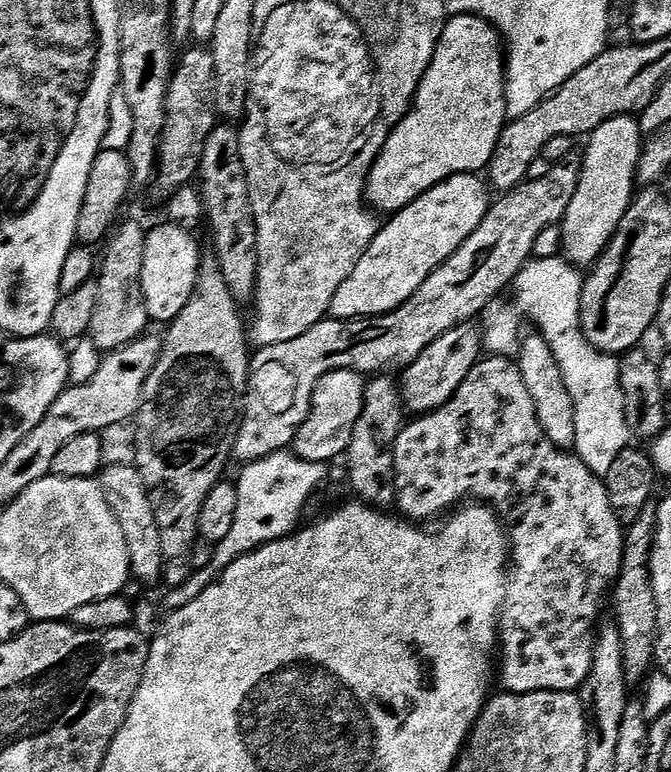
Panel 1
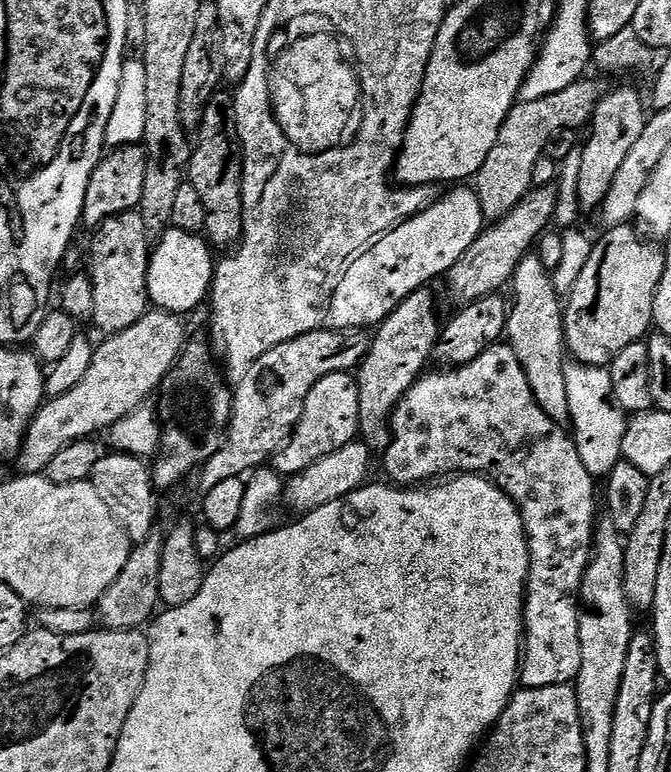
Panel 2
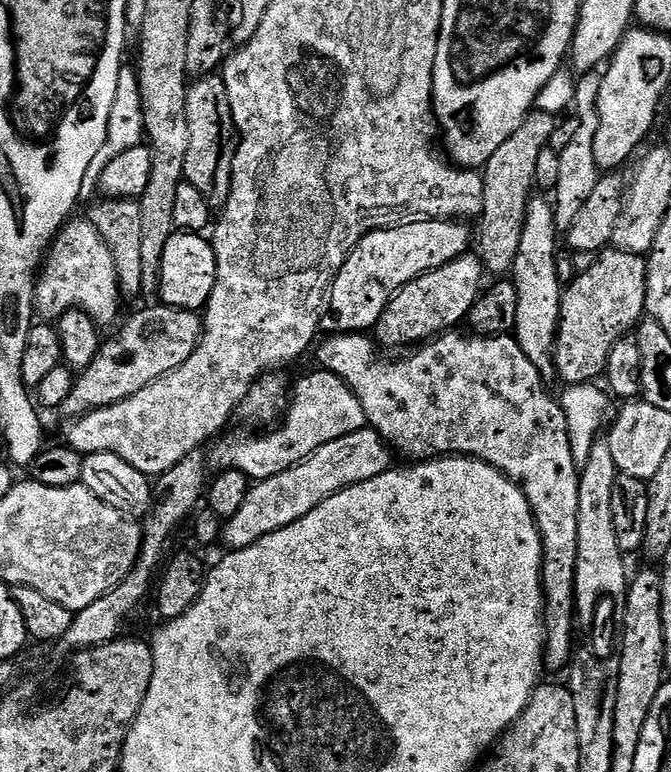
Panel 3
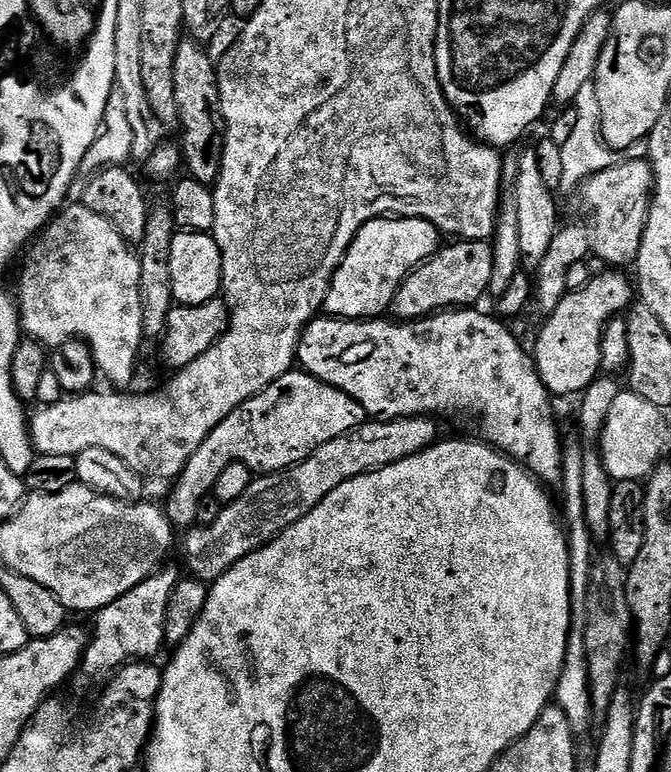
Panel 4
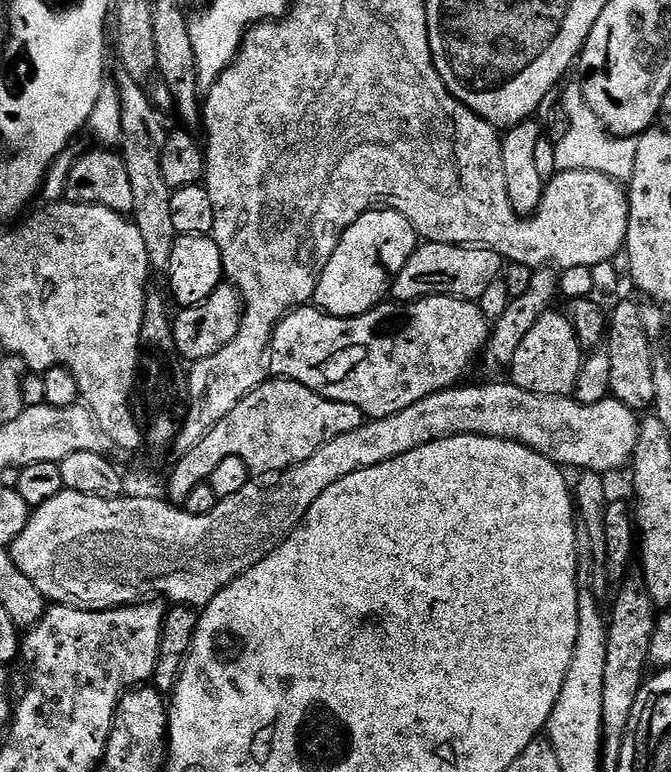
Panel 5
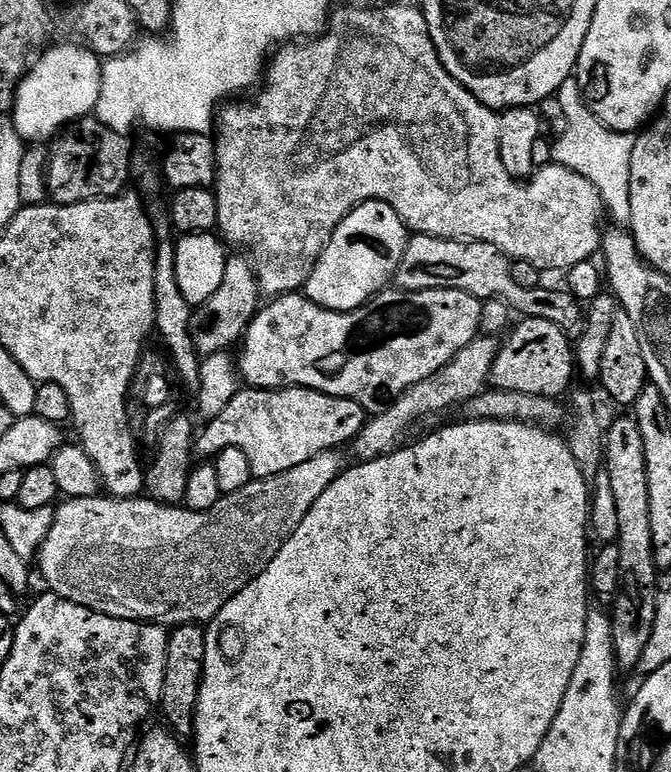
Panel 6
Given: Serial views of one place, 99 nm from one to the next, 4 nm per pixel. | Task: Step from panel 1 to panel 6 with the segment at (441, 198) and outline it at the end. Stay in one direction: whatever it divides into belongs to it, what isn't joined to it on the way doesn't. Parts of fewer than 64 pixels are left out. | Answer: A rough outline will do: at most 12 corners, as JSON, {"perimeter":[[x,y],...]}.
{"perimeter":[[384,200],[342,218],[306,285],[352,312],[400,271],[410,229]]}

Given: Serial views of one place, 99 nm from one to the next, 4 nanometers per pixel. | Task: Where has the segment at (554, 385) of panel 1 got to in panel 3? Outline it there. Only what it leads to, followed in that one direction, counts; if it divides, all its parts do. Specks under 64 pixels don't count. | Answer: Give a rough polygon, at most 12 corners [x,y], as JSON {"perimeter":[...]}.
{"perimeter":[[529,199],[510,273],[514,338],[557,379],[562,285],[553,201]]}

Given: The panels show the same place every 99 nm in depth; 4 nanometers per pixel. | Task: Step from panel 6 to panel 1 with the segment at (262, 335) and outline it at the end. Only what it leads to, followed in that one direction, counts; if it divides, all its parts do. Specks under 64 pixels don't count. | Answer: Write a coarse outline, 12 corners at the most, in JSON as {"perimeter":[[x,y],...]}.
{"perimeter":[[481,358],[394,446],[395,507],[506,525],[498,684],[576,692],[626,528]]}

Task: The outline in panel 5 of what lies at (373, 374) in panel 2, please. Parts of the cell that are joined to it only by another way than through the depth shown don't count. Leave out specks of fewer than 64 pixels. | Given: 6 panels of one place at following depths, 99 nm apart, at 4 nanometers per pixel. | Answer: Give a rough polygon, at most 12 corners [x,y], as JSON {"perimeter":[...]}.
{"perimeter":[[424,242],[394,277],[400,302],[479,301],[501,279],[487,246]]}

